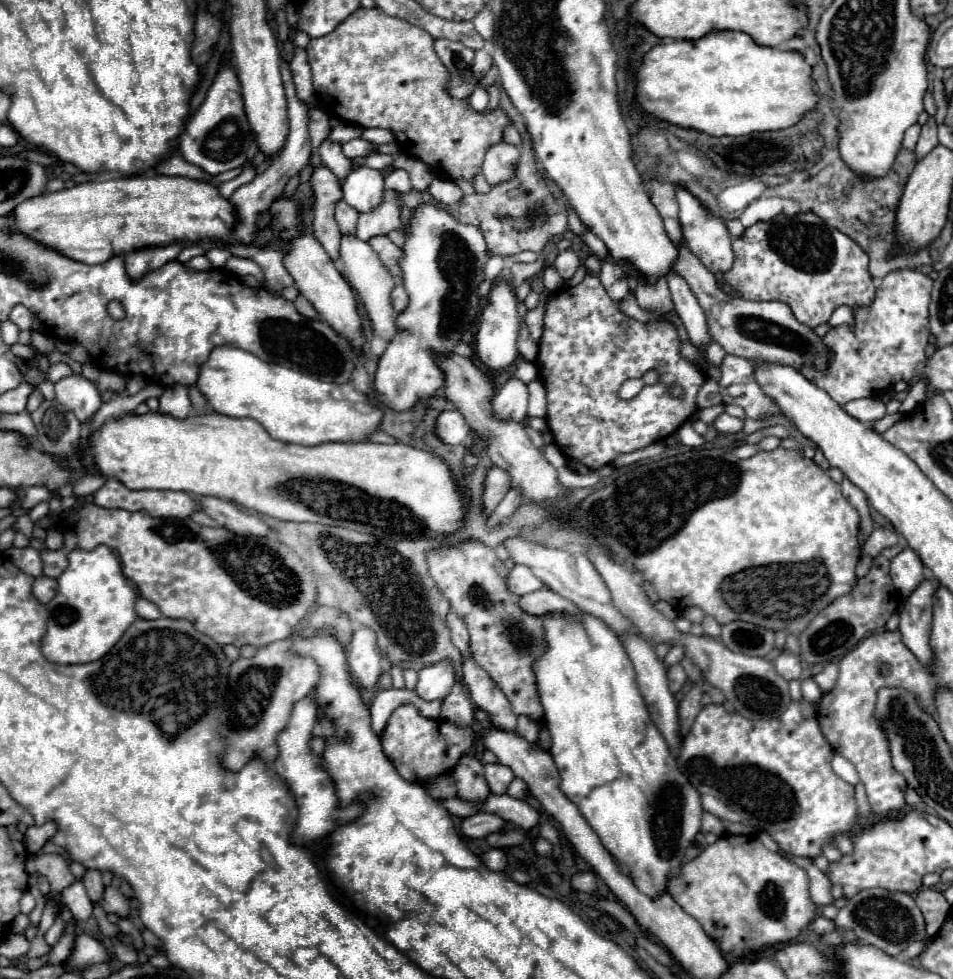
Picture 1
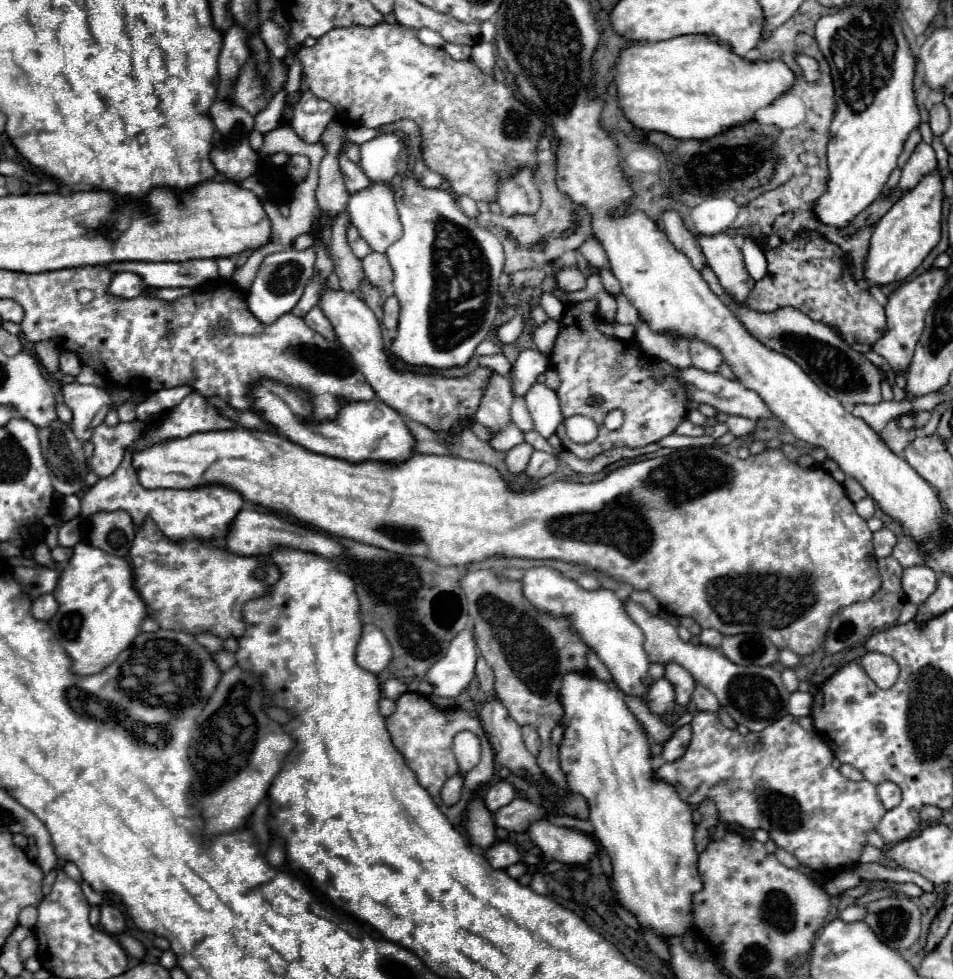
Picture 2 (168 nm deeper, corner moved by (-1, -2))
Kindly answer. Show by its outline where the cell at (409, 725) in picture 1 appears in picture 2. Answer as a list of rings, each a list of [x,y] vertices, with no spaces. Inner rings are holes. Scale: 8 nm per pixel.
[[[404,693],[396,699],[396,711],[386,717],[386,729],[390,733],[390,739],[392,739],[392,745],[402,753],[406,765],[416,773],[416,779],[418,783],[430,793],[430,797],[436,801],[436,805],[442,809],[442,813],[448,817],[448,821],[452,825],[458,825],[460,819],[462,819],[462,811],[466,809],[466,803],[470,799],[470,791],[476,791],[480,789],[486,781],[492,779],[494,775],[494,755],[492,755],[492,747],[486,739],[486,733],[480,725],[480,721],[472,715],[468,715],[462,707],[454,707],[454,709],[436,709],[428,697],[420,695],[420,693]],[[458,731],[472,731],[478,735],[480,743],[482,743],[482,759],[480,763],[464,773],[464,789],[462,789],[462,797],[458,803],[454,805],[444,805],[442,799],[440,799],[440,791],[442,791],[442,785],[460,773],[458,769],[458,763],[456,763],[456,757],[452,753],[452,739]]]

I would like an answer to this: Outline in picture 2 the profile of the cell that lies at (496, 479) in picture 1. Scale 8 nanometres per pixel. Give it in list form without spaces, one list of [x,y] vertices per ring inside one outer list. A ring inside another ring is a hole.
[[[522,443],[522,445],[514,447],[514,449],[510,449],[508,455],[506,455],[506,469],[508,469],[508,473],[512,473],[512,475],[524,473],[524,469],[526,469],[526,465],[530,461],[532,451],[534,449],[528,443]]]

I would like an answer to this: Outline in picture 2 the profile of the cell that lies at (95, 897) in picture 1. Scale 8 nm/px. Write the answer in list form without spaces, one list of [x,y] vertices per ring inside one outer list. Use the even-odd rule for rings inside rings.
[[[100,905],[100,925],[110,935],[126,931],[126,919],[114,905]]]

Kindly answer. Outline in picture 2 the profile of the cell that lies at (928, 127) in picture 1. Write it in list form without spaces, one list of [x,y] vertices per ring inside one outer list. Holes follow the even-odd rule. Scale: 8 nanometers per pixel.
[[[920,141],[916,145],[916,149],[912,151],[908,163],[902,167],[902,179],[900,179],[902,191],[912,189],[932,169],[936,169],[936,153],[934,153],[932,145]]]

